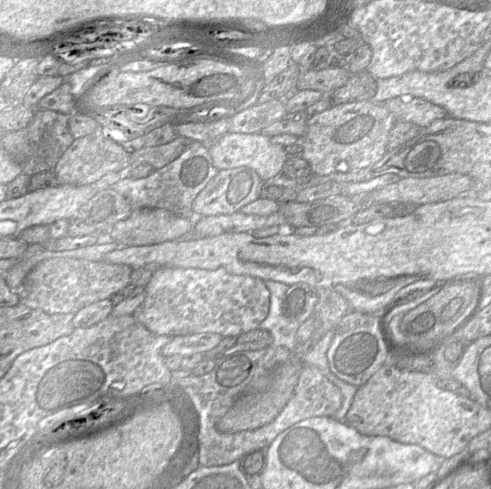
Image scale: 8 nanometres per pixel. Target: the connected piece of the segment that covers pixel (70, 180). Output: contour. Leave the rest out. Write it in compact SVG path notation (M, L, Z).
M97 123L96 132L76 138L60 157L54 168L59 184L90 185L97 182L105 174L117 170L126 164L130 155L143 147L143 136L114 141L102 133Z

